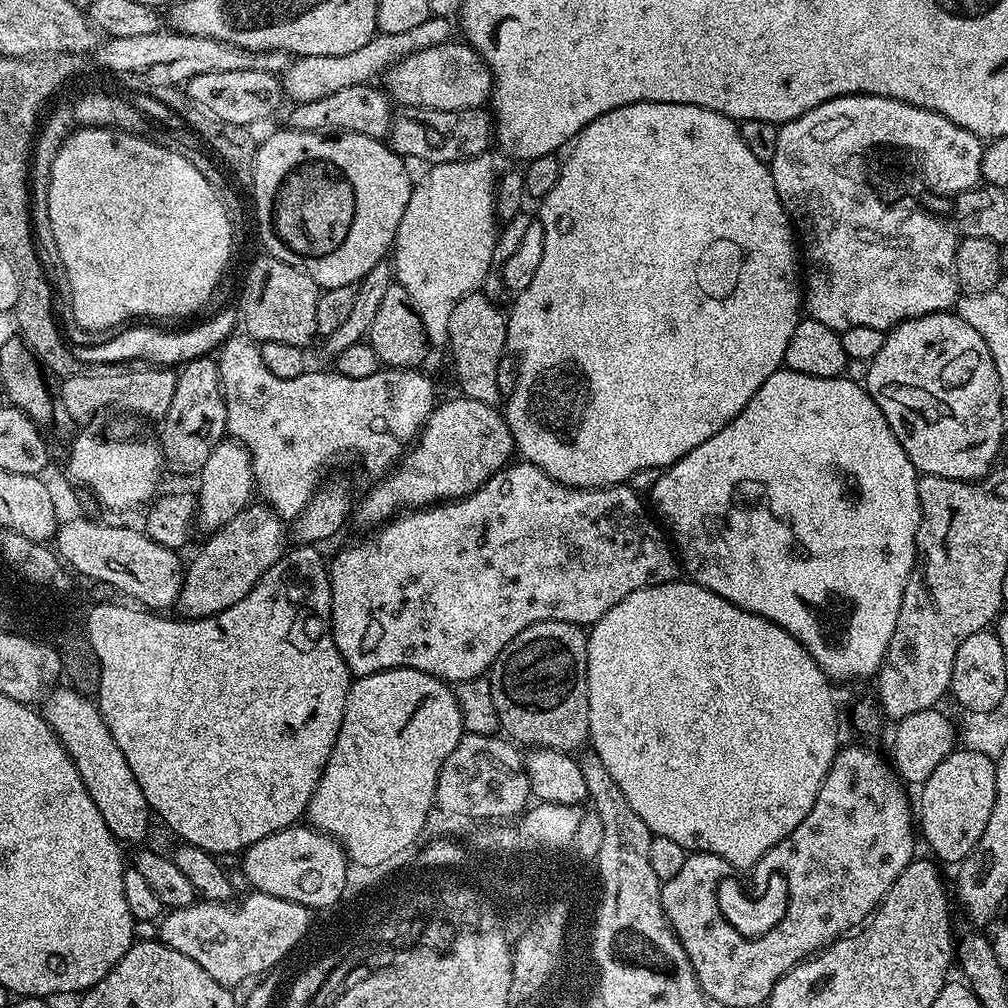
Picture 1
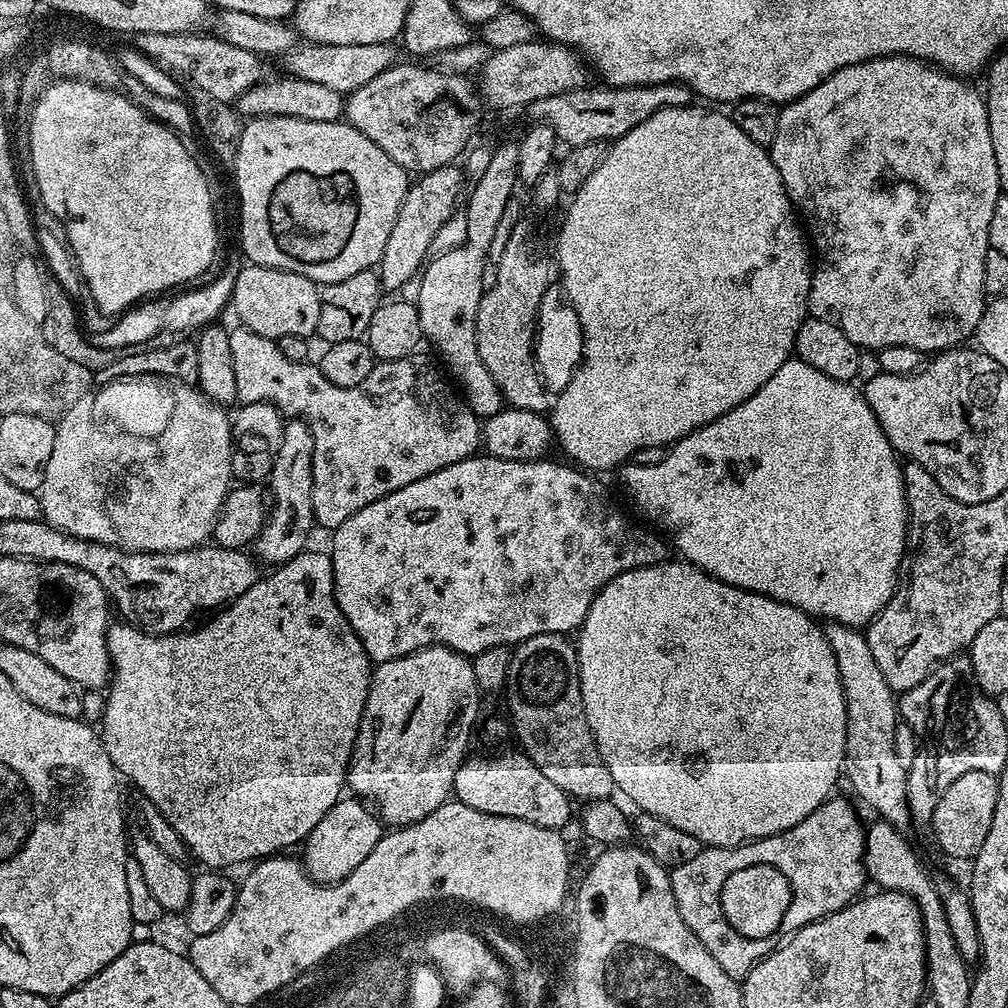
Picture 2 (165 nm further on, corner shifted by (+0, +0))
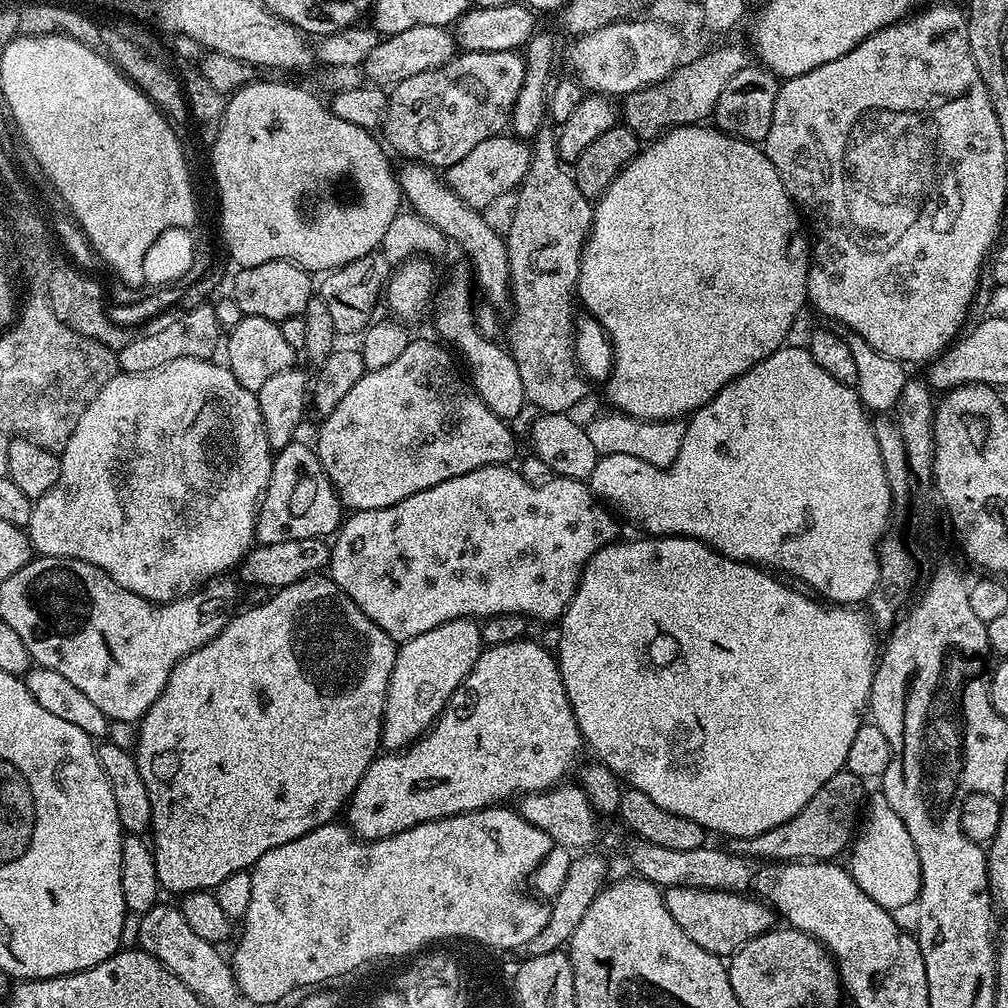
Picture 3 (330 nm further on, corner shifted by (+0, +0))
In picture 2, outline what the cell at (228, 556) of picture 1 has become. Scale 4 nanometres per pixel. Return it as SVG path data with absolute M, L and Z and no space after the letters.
M299 418L285 423L280 445L274 458L272 473L266 481L270 500L276 503L270 515L264 521L264 529L254 541L254 556L261 565L279 566L287 560L293 560L307 547L310 528L314 526L313 514L313 435L308 424Z

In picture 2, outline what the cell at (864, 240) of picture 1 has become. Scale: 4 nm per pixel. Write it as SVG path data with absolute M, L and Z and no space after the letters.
M874 56L870 60L863 60L861 64L846 66L838 70L830 78L826 78L814 90L810 90L798 100L793 100L791 104L783 105L779 109L778 134L774 134L774 142L770 145L772 161L774 166L778 166L778 174L782 178L782 186L786 186L786 194L790 198L792 207L796 209L807 235L810 237L810 244L813 249L820 251L820 265L815 265L808 291L808 311L807 315L814 320L830 322L830 326L838 326L850 342L854 342L856 347L861 350L873 348L879 350L886 346L910 346L922 354L935 354L944 351L946 348L954 348L965 343L964 340L975 333L982 318L986 305L986 293L984 287L980 284L980 275L982 274L982 262L986 262L988 253L988 227L990 226L990 217L994 215L994 202L1002 195L1000 187L1000 175L998 174L998 162L994 158L994 142L990 138L990 126L988 125L988 105L985 97L980 96L971 88L967 79L954 76L951 72L945 72L942 68L937 68L930 64L925 64L922 60L916 60L912 56Z

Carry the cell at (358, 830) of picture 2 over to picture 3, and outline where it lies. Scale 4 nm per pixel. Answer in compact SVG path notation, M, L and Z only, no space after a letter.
M521 638L511 640L505 644L494 644L485 647L480 653L478 662L470 670L470 674L454 690L454 694L448 700L448 705L444 707L436 723L420 737L419 740L408 745L403 750L392 750L387 754L377 755L371 766L362 774L354 794L349 798L346 805L346 816L348 812L347 827L351 828L352 835L365 841L384 840L387 836L396 836L400 832L410 830L419 824L425 824L431 820L441 820L447 816L457 816L463 812L476 812L480 808L491 808L503 805L508 802L512 795L527 794L529 792L544 792L547 788L555 788L572 772L572 767L576 764L576 759L580 756L582 749L582 737L580 728L576 725L576 719L572 713L572 707L568 701L568 695L562 682L560 665L557 657L552 656L540 644L535 644L532 638Z

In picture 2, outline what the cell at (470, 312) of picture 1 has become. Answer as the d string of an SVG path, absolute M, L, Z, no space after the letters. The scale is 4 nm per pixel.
M514 225L500 252L496 281L493 284L491 281L485 287L477 312L478 355L490 377L494 378L497 390L503 396L503 403L509 408L541 414L547 413L550 408L550 396L545 391L533 356L536 313L549 283L548 264L532 247L527 226Z

